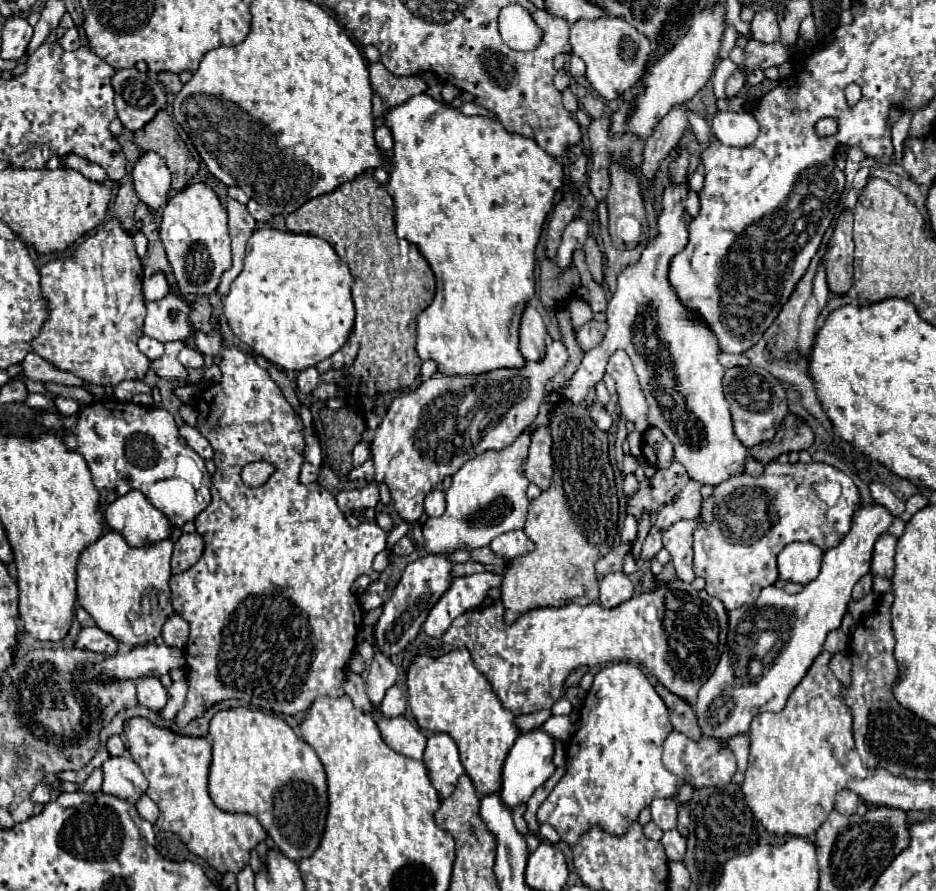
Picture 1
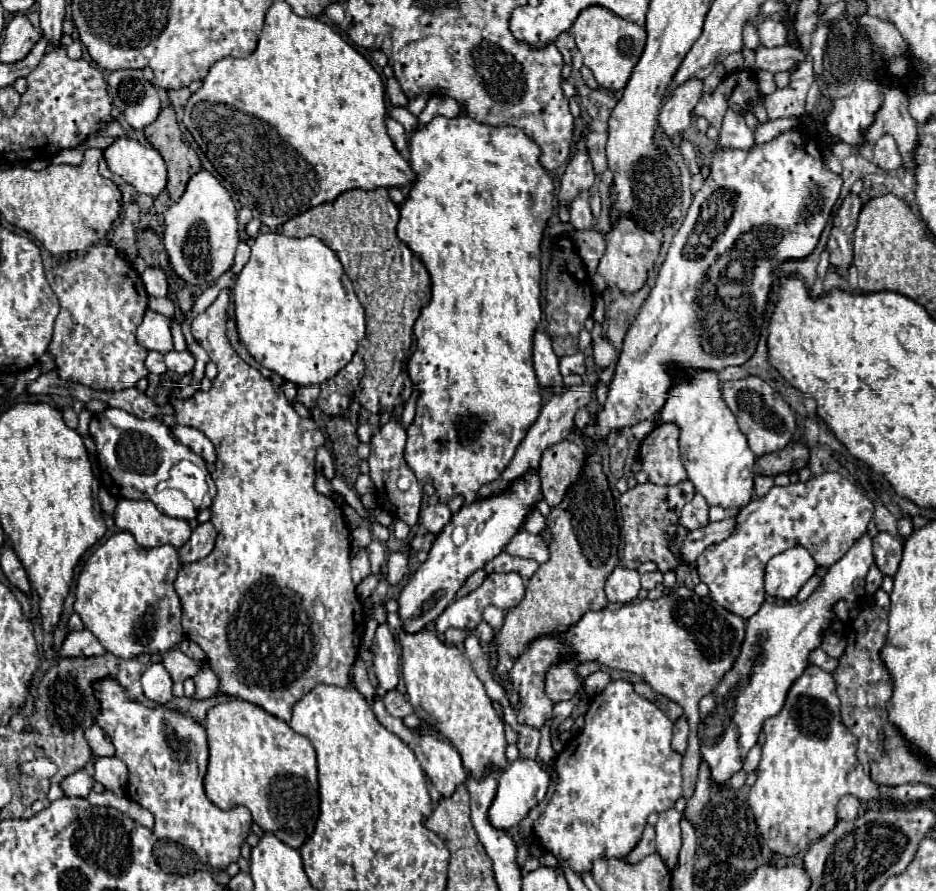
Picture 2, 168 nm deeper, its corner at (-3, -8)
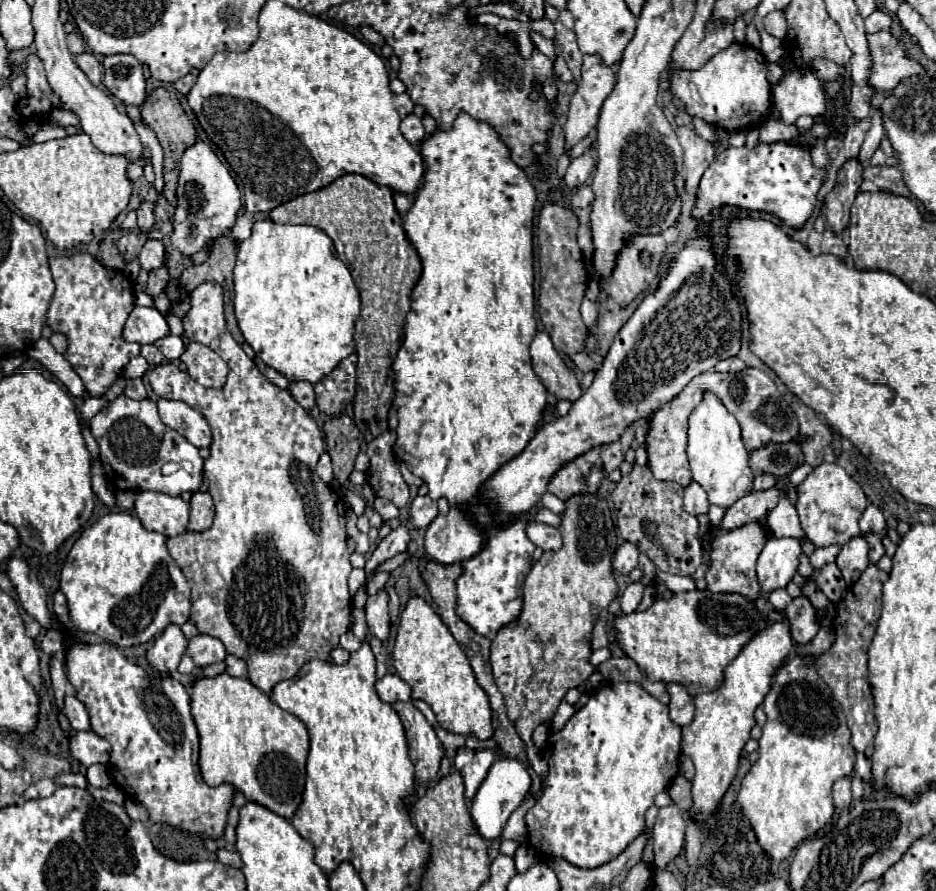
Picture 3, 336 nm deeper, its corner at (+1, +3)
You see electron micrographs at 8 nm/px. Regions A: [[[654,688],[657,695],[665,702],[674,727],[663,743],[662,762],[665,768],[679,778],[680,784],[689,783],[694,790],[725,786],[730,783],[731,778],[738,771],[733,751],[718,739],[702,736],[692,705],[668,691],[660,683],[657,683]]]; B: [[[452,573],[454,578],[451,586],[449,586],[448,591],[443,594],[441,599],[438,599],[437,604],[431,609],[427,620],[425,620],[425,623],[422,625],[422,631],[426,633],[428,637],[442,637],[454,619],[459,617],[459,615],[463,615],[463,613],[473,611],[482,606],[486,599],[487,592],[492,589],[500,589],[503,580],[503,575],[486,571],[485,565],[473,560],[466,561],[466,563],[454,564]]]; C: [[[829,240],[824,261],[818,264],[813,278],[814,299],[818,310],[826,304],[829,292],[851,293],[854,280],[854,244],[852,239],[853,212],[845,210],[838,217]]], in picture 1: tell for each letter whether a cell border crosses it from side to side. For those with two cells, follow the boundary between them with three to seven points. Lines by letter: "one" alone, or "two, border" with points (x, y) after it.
A: two, border (674, 730), (683, 732), (696, 741), (701, 735)
B: two, border (485, 571), (482, 570), (473, 574), (454, 577)
C: two, border (823, 261), (825, 280), (830, 291)

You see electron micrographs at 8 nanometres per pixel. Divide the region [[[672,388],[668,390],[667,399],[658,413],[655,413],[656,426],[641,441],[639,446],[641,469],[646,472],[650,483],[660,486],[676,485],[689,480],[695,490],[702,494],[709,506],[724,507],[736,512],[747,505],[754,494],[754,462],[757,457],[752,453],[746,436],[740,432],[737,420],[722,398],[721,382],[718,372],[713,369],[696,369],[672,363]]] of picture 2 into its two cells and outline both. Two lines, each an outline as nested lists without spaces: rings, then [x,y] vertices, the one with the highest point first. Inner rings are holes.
[[[672,363],[669,366],[673,373],[672,388],[668,390],[667,399],[658,413],[655,413],[656,424],[672,423],[679,428],[679,453],[686,470],[687,480],[694,485],[695,490],[702,494],[709,506],[724,507],[736,512],[747,505],[754,494],[754,462],[757,457],[752,453],[746,436],[740,432],[737,420],[722,398],[721,382],[718,372],[713,369],[696,369]]]
[[[672,423],[656,424],[639,446],[641,469],[650,483],[676,485],[687,480],[679,453],[679,428]]]

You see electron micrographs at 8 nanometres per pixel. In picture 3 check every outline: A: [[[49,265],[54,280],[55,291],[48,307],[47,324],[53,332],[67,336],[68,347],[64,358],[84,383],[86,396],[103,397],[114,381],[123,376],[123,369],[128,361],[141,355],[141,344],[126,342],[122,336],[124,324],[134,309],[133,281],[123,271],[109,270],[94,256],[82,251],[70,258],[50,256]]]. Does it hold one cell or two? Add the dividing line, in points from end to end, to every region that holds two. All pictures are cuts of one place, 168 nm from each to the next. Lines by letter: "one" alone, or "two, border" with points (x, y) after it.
A: one

